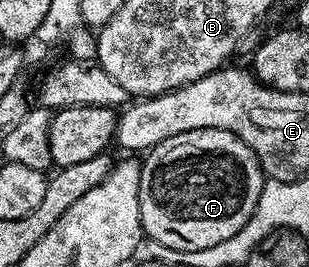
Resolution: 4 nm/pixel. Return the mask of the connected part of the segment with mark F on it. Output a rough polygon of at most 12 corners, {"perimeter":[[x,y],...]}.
{"perimeter":[[225,129],[146,152],[152,244],[213,249],[259,206],[255,154]]}

